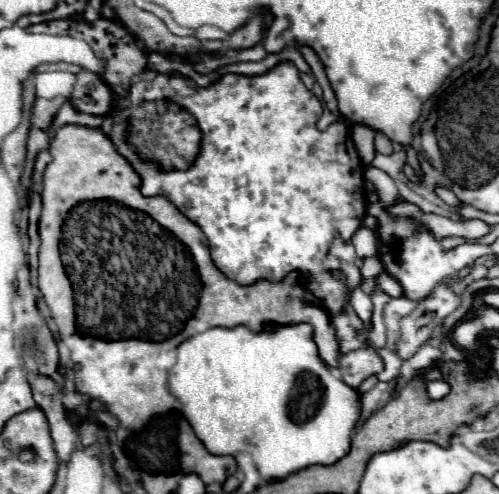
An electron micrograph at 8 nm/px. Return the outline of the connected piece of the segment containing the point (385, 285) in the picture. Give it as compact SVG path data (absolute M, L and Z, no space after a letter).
M388 272L378 274L376 282L378 282L378 286L380 286L386 294L390 294L392 298L396 298L396 296L402 296L402 294L404 294L404 290L400 288L400 284L396 284L396 280L392 280L392 276L388 276Z

